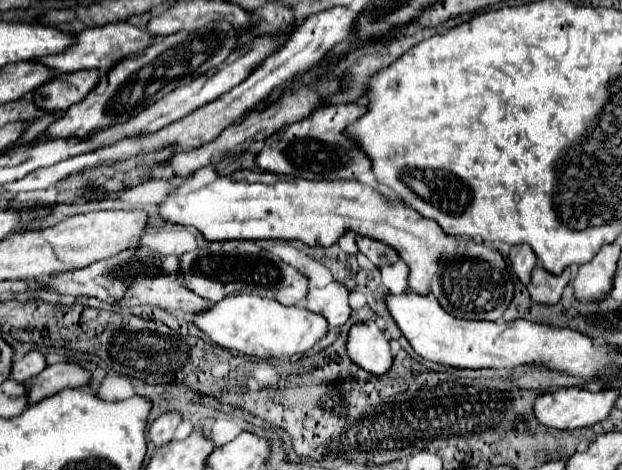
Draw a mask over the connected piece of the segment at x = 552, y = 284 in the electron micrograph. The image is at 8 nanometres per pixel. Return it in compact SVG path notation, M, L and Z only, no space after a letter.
M537 265L533 269L531 283L527 285L531 299L537 303L545 303L545 305L557 303L561 299L565 283L569 283L569 277L571 277L569 269L565 269L561 275L549 275L549 271L545 271L541 265Z

